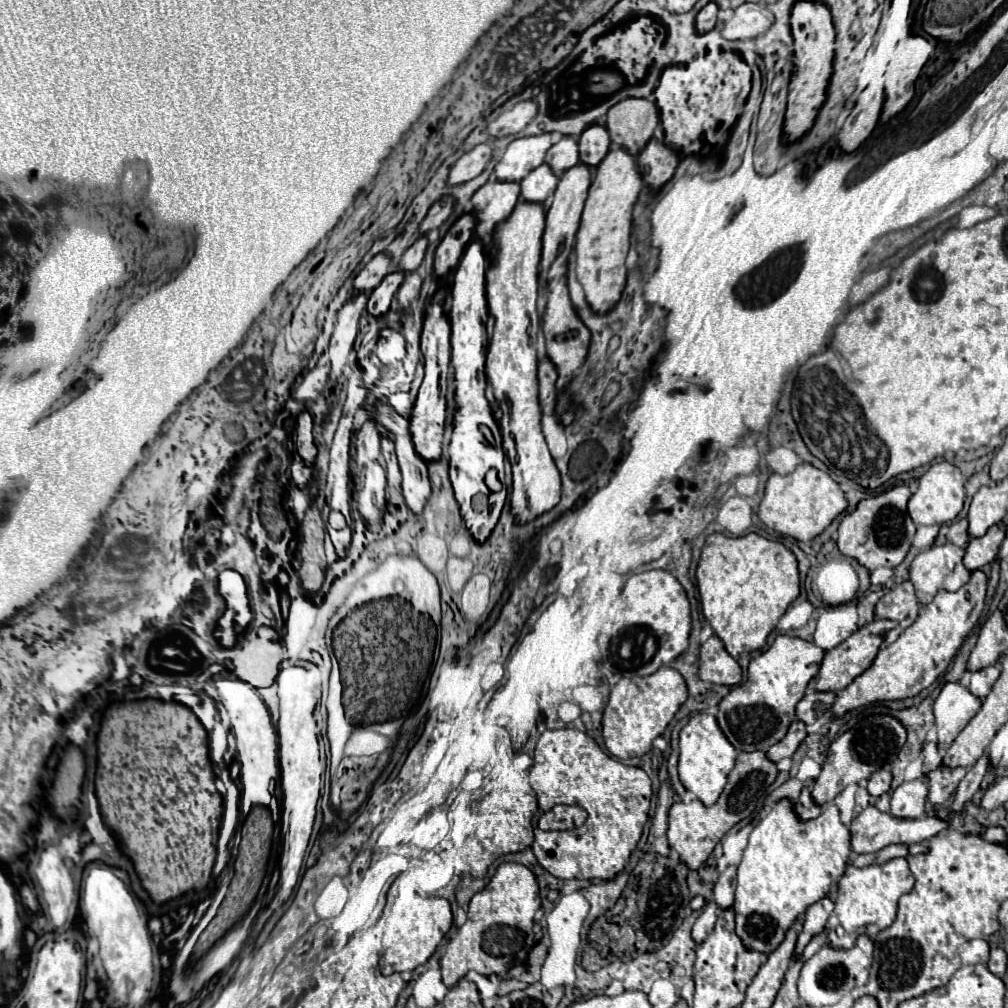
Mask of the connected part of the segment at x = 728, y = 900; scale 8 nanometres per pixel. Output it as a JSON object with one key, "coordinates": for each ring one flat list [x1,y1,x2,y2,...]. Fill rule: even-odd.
{"coordinates":[[736,865,726,867,726,871,720,875,720,879,714,885,714,901,726,909,734,903,734,889,736,889]]}

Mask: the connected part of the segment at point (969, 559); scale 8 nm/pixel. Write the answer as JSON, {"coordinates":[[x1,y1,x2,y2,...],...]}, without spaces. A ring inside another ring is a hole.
{"coordinates":[[998,523,998,525,992,525,984,537,970,539,970,543,966,545,964,559,962,559,964,567,968,571,976,571,976,569,992,563,998,555,998,547,1004,539,1004,533,1006,533,1006,525]]}

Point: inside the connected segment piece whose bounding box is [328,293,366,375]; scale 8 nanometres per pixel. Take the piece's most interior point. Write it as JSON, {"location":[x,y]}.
{"location":[344,333]}

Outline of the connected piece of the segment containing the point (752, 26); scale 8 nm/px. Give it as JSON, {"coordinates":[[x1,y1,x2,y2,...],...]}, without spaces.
{"coordinates":[[742,3,730,21,724,23,722,35,730,41,752,39,762,35,774,23,774,15,768,7,760,3]]}

